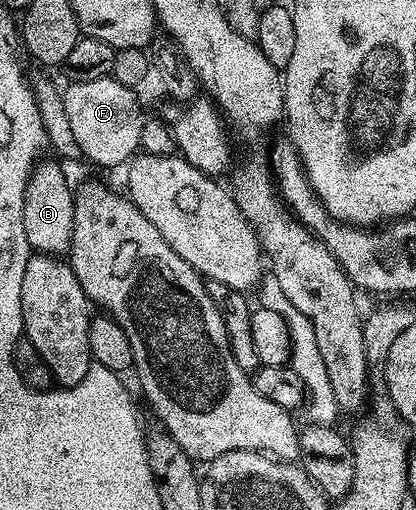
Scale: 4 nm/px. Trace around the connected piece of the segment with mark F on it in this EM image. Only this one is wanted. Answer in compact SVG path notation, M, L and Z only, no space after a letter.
M114 77L67 83L63 107L81 155L92 163L110 168L125 165L140 147L143 125L148 117L133 87L120 84Z

